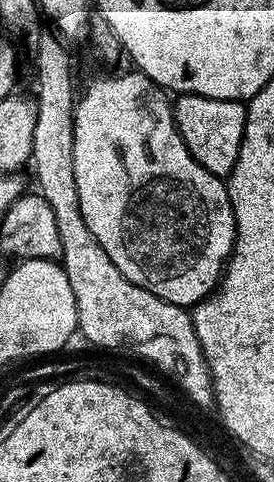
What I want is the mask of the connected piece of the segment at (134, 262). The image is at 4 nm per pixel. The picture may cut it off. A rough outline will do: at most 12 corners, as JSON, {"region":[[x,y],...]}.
{"region":[[166,89],[73,106],[79,210],[135,286],[189,310],[235,242]]}

